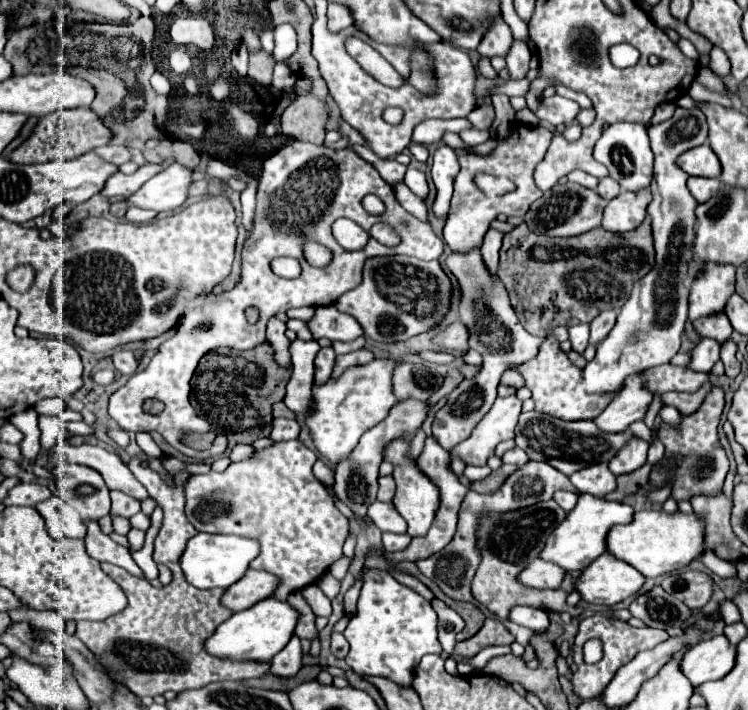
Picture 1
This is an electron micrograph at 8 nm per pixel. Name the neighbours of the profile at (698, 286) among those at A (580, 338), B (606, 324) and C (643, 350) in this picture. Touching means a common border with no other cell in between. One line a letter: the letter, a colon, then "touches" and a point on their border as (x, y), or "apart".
A: apart
B: apart
C: touches (688, 299)

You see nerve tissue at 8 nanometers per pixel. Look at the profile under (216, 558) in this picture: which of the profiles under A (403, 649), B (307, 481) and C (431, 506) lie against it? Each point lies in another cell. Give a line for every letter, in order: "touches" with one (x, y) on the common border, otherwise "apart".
A: apart
B: touches (238, 536)
C: apart

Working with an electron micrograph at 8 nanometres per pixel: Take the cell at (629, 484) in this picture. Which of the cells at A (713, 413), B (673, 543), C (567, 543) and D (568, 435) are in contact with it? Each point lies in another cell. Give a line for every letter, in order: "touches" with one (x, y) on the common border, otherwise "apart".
A: touches (649, 473)
B: apart
C: touches (612, 501)
D: apart

